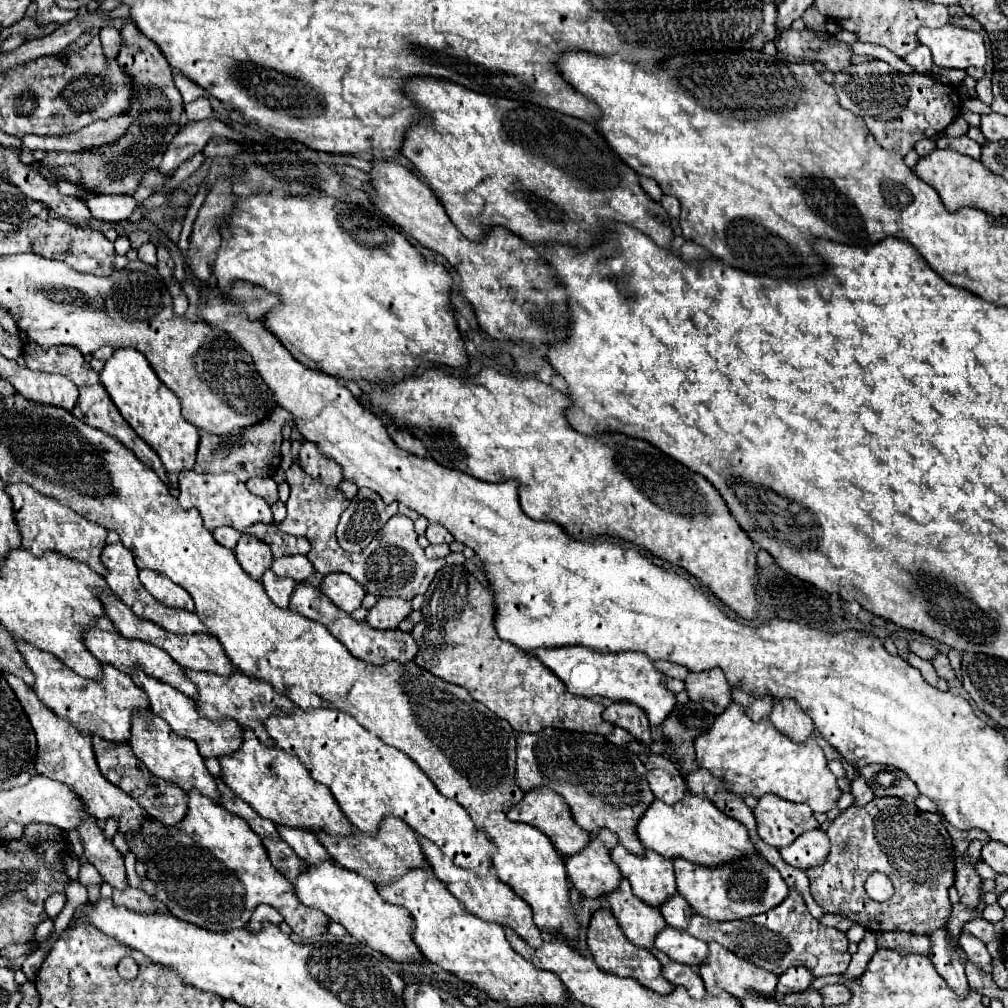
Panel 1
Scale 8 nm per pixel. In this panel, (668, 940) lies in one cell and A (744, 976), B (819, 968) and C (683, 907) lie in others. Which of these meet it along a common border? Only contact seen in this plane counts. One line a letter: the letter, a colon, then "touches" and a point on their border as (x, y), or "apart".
A: touches (707, 956)
B: touches (696, 937)
C: touches (676, 928)

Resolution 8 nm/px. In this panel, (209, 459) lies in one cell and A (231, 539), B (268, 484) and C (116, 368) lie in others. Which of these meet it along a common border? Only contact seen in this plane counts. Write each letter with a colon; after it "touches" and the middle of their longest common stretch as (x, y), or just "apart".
A: apart
B: touches (258, 476)
C: touches (197, 448)

